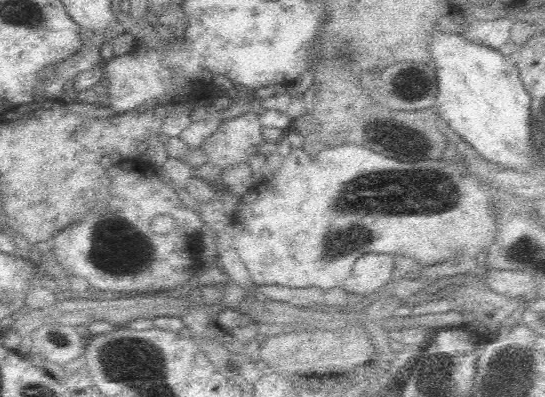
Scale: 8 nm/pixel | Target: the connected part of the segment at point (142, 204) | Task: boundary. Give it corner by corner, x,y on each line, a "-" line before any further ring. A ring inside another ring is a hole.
122,159
106,170
113,186
111,198
85,220
66,226
51,237
59,264
69,274
85,278
84,287
91,284
109,292
176,292
185,282
195,282
197,269
205,266
199,258
204,224
197,212
183,204
177,188
165,179
156,160
-
165,214
172,216
173,226
164,234
155,233
151,220

